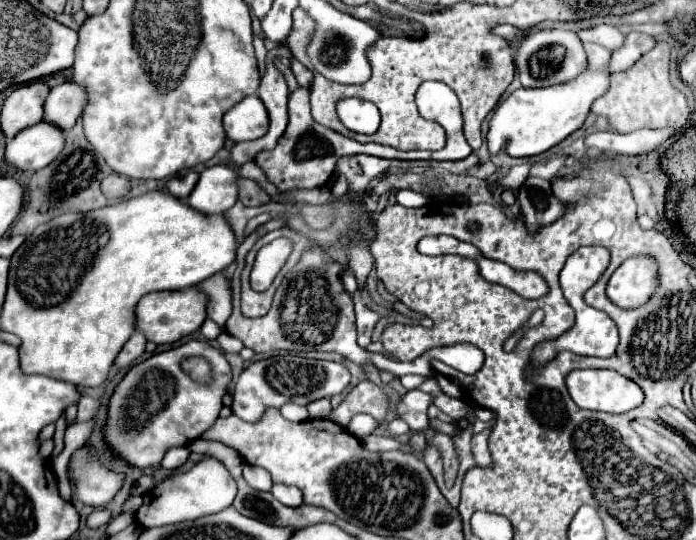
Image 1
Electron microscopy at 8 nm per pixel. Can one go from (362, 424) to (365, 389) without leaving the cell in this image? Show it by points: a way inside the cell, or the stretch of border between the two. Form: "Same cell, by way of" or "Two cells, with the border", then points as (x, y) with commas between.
Two cells, with the border (348, 428), (348, 424), (351, 422), (351, 419), (354, 416), (357, 416), (358, 414), (371, 415), (371, 417), (375, 419), (376, 424), (379, 427)

